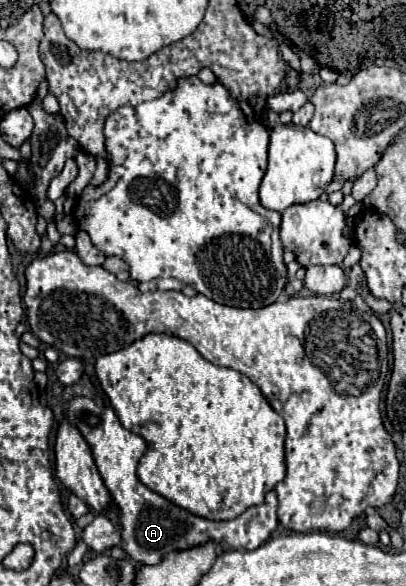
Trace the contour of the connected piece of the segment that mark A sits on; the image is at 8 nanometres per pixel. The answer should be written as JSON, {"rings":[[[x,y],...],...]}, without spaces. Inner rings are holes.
{"rings":[[[74,397],[68,405],[66,417],[80,429],[80,433],[84,435],[86,443],[92,449],[100,477],[106,489],[110,491],[112,509],[118,515],[118,521],[122,527],[122,549],[126,557],[134,561],[136,565],[140,567],[156,565],[168,553],[188,551],[188,549],[194,549],[206,543],[250,551],[250,549],[260,547],[278,527],[278,519],[276,519],[278,499],[274,491],[266,493],[266,501],[262,505],[246,509],[236,519],[212,521],[206,517],[198,517],[140,483],[136,475],[136,467],[138,467],[140,457],[146,451],[146,441],[140,435],[124,429],[116,413],[110,407],[98,407],[88,397]]]}

